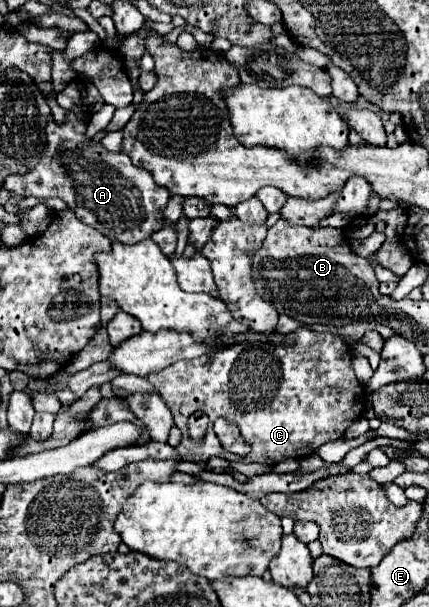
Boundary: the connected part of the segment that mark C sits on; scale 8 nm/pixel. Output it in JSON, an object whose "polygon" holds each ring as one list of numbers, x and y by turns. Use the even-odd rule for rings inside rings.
{"polygon":[[299,327,293,333,287,335,293,343,235,343,221,351,205,353,203,357,195,359,183,359,177,361,171,367,165,367,157,373,151,373,147,379,155,389,159,389,159,395,169,405,175,425,181,429,183,439,175,447,181,459,187,461,207,461,211,457,223,457,227,461,245,461,245,463,265,463,269,467,281,463,283,459,295,457,307,457,315,453,321,445,329,441,337,441,343,437,347,427,357,421,365,411,365,387,357,381,355,371,351,367,351,349,341,341,341,337,333,333,317,333,307,327],[195,411,203,411,209,415,209,425,213,425,215,419,225,419,239,427,241,437,251,445,251,453,241,457,225,451,221,443,217,441,217,435,209,429,203,443,191,441,187,435,187,417]]}

